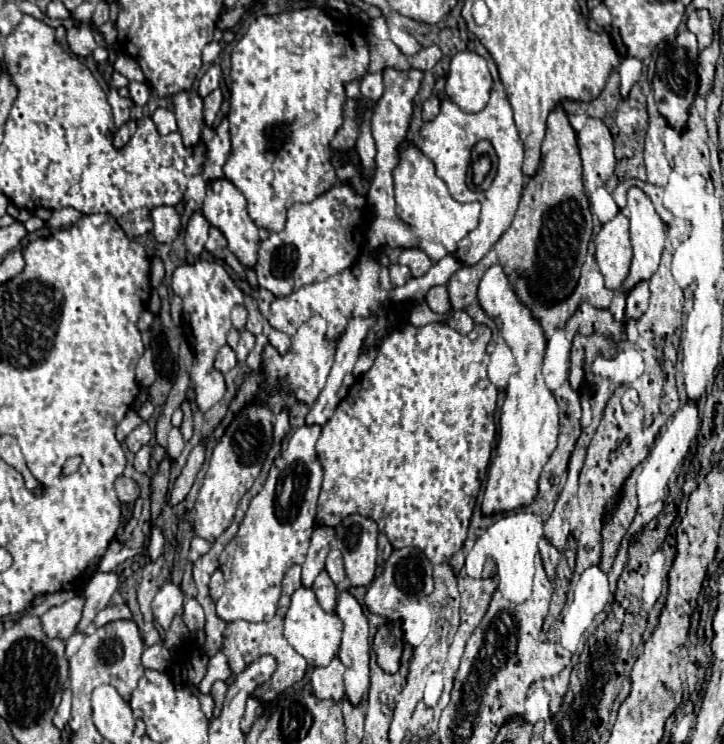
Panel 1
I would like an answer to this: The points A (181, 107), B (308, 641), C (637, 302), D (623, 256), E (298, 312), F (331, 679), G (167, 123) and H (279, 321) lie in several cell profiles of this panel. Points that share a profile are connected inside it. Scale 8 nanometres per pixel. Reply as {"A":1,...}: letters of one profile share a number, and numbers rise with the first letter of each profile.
{"A":1,"B":2,"C":3,"D":4,"E":5,"F":6,"G":7,"H":5}

